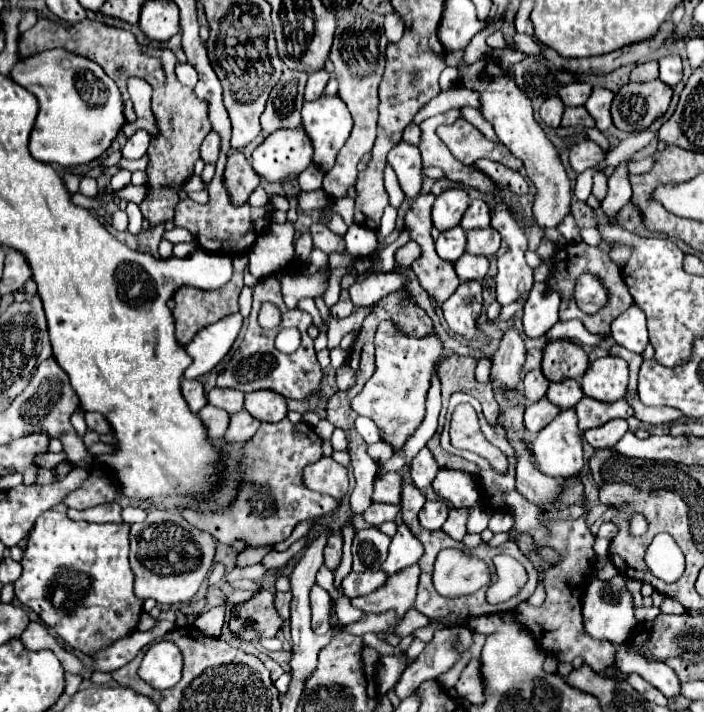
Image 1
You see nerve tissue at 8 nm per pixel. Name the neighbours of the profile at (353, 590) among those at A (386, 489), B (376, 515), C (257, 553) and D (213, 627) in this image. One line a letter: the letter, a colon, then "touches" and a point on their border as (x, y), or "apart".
A: apart
B: apart
C: apart
D: apart

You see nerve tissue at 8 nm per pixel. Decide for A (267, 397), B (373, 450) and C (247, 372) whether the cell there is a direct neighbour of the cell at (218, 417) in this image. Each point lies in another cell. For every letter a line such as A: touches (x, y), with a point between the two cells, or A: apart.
A: apart
B: apart
C: apart

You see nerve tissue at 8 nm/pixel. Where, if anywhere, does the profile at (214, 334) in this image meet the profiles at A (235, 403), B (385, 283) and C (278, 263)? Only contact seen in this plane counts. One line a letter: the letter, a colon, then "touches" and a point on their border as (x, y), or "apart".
A: apart
B: apart
C: apart

